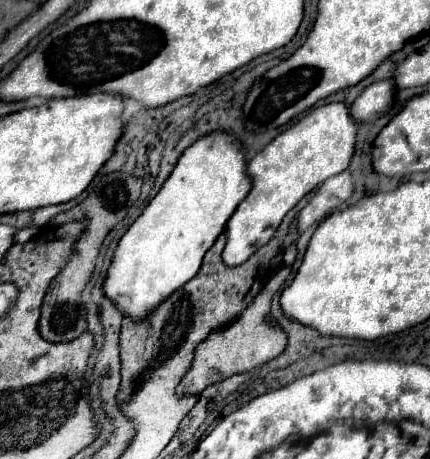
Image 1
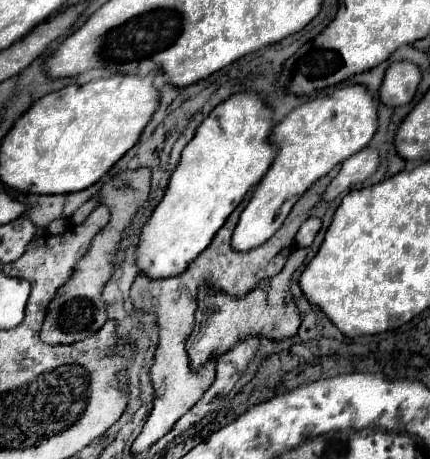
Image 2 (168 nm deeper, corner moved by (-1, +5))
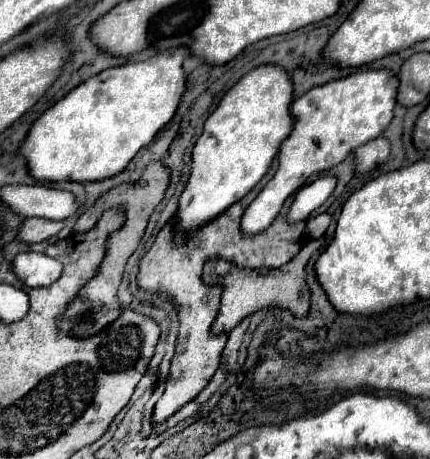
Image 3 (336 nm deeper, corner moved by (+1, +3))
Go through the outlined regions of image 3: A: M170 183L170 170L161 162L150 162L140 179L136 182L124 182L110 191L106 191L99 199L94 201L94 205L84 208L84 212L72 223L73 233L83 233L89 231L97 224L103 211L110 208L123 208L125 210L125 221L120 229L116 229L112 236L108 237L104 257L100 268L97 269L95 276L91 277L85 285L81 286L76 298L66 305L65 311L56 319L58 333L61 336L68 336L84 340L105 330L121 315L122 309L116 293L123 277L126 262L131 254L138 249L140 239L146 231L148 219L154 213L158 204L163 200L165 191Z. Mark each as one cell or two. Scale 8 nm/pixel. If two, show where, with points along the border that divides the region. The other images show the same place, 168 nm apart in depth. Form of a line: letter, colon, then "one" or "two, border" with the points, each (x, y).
A: one

